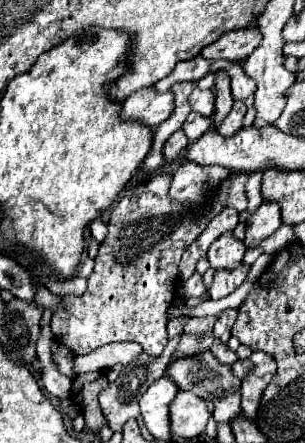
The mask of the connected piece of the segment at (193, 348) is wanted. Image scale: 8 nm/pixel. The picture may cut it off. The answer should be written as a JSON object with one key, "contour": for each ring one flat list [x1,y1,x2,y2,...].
{"contour":[[184,334,178,350,172,354,172,360,176,356,178,358,184,358,184,356,194,356,194,354,206,352,206,350,210,350,212,342,214,342,214,336,212,334,208,334,208,336,188,336,188,334]]}

